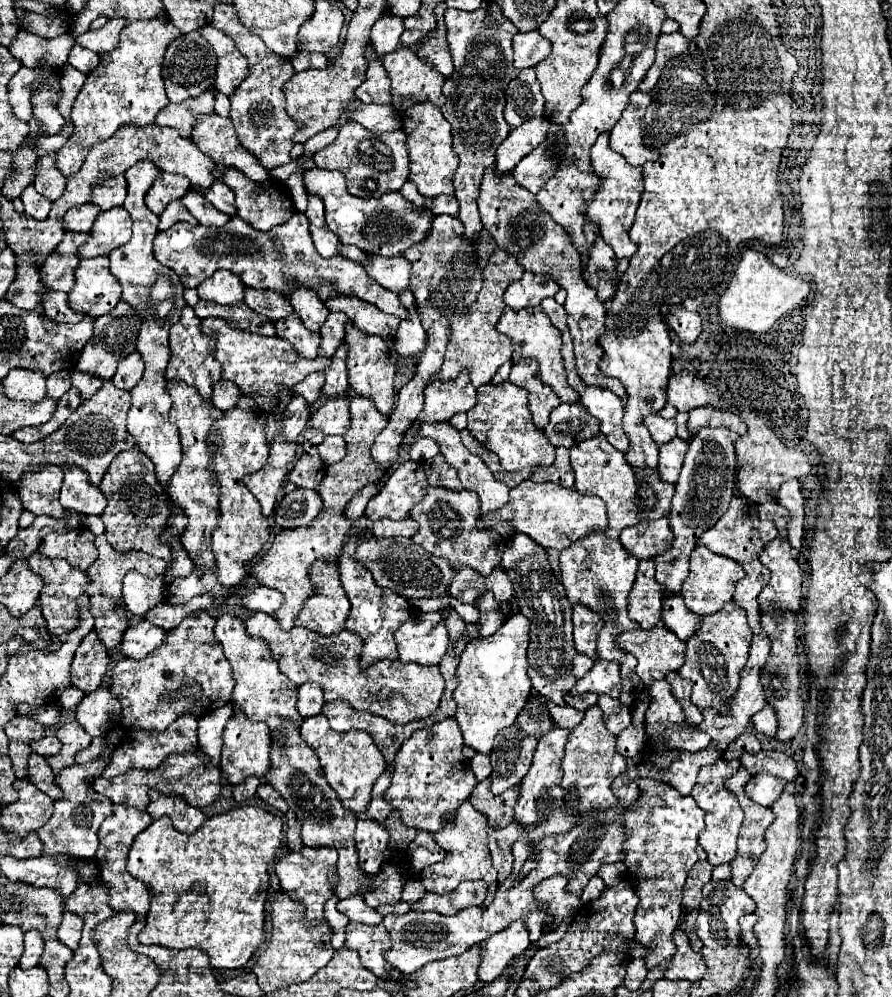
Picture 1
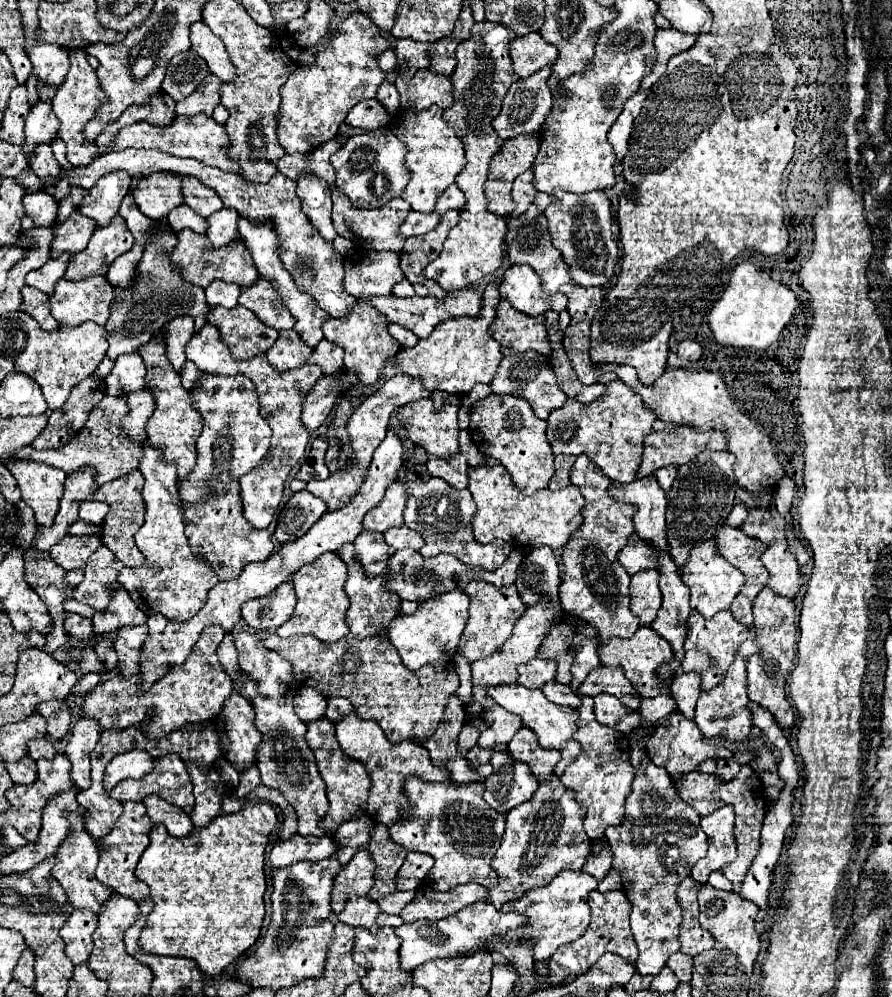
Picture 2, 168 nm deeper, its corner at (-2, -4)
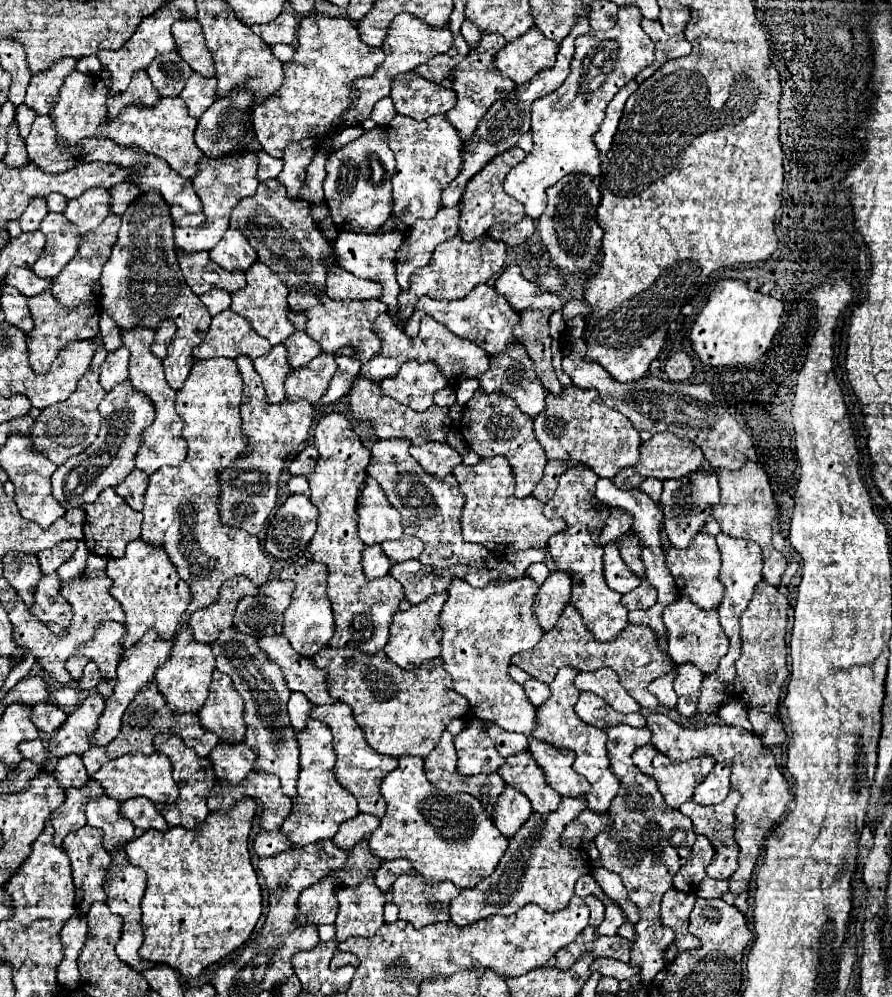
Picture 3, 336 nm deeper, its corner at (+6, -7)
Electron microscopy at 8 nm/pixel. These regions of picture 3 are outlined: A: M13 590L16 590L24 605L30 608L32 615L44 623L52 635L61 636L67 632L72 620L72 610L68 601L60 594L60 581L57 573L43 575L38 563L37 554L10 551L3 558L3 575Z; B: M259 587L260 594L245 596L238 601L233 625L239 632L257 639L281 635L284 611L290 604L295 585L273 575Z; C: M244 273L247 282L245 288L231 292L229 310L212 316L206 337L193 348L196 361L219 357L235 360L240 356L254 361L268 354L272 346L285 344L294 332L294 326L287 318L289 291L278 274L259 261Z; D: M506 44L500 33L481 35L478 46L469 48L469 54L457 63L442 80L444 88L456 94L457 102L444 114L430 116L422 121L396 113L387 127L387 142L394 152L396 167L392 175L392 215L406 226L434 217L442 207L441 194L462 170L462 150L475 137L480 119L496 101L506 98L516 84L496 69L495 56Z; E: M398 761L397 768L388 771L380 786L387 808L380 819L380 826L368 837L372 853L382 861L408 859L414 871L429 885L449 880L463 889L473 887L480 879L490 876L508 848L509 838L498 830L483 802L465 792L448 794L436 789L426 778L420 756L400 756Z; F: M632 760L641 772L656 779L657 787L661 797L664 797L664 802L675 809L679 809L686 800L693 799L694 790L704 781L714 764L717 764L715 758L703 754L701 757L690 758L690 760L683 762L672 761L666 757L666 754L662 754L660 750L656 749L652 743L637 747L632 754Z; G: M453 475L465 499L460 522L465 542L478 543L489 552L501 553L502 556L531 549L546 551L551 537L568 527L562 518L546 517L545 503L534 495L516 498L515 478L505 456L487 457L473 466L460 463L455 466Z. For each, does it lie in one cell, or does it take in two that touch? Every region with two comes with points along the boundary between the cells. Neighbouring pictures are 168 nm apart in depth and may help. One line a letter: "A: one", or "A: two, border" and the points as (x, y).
A: two, border (43, 575), (35, 587), (34, 604), (30, 608)
B: one
C: two, border (229, 310), (238, 313), (271, 346)
D: two, border (444, 114), (444, 118), (459, 135), (459, 140), (462, 143), (460, 147), (462, 149)
E: one
F: one
G: one

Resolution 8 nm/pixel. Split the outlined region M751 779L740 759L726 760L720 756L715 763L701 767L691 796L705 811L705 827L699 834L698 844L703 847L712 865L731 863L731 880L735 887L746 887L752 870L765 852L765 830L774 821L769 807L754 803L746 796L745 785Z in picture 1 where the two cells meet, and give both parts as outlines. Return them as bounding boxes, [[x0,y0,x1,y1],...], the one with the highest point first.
[[691,756,745,865],[725,767,774,887]]

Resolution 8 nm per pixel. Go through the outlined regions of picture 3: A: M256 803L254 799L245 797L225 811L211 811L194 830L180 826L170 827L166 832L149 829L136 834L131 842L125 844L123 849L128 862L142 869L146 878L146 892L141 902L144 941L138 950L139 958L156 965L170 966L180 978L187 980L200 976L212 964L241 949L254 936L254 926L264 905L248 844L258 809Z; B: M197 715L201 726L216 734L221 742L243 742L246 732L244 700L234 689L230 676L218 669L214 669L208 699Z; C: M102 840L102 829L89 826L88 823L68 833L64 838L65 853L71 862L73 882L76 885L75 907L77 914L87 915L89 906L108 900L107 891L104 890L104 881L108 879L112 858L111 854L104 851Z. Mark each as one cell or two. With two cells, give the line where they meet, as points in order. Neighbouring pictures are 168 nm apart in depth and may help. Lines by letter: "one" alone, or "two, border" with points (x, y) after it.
A: one
B: one
C: one

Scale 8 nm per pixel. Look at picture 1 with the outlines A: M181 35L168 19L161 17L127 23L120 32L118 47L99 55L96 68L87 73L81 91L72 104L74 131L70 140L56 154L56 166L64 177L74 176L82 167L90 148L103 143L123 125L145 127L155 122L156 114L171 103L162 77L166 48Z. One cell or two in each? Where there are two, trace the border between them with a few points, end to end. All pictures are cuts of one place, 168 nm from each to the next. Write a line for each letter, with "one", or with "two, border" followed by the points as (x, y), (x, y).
A: one

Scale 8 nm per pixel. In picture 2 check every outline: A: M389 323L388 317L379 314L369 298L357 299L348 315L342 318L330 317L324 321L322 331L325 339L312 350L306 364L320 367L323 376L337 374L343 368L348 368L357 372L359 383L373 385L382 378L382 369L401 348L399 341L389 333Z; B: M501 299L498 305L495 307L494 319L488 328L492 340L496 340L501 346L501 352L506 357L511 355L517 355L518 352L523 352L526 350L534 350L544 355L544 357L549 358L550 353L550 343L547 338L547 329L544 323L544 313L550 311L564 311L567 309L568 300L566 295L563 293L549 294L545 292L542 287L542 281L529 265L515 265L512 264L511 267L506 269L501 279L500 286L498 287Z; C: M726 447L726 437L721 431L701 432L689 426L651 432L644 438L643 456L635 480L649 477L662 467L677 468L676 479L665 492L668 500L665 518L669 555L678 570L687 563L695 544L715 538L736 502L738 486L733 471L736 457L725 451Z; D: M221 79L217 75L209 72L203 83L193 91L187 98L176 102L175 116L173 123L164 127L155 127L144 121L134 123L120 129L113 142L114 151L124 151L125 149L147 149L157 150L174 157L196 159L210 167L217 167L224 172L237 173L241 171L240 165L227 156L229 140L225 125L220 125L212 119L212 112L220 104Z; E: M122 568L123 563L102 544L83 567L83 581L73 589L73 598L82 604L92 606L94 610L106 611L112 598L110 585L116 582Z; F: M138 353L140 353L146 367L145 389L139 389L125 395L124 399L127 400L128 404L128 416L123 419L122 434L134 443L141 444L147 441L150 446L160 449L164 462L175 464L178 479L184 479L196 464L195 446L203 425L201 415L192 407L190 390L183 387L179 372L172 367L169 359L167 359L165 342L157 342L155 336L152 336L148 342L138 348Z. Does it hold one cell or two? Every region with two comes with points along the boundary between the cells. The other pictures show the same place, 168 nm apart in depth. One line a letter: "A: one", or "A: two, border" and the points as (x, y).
A: two, border (325, 339), (343, 349), (343, 364), (345, 367)
B: two, border (501, 298), (505, 298), (515, 308), (525, 314), (542, 315)
C: two, border (724, 450), (704, 449), (691, 461), (677, 468)
D: two, border (175, 115), (204, 113), (210, 116)
E: one
F: two, border (145, 388), (155, 400), (155, 408), (144, 428), (146, 440)

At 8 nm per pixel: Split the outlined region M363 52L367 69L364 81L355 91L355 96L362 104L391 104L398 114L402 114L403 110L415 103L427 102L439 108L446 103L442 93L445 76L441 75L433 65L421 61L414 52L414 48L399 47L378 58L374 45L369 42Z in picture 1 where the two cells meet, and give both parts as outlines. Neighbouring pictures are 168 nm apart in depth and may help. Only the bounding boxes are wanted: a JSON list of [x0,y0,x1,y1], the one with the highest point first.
[[355,42,391,104],[381,48,446,114]]

